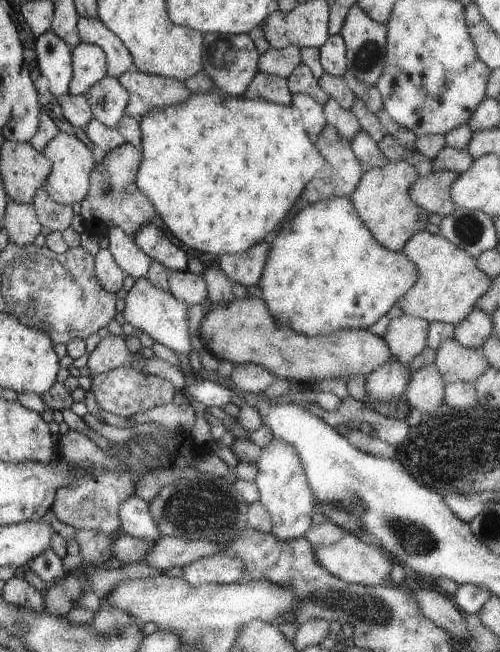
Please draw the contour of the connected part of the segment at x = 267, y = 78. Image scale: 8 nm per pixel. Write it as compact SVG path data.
M265 73L256 74L244 98L266 100L266 102L274 102L282 106L290 106L294 100L286 77Z

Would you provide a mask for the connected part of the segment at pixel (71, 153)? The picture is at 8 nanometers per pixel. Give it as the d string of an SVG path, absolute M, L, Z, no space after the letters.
M60 131L53 140L50 140L50 144L42 153L47 156L54 168L42 189L48 192L48 196L54 202L62 205L72 206L76 202L82 202L90 193L94 173L92 168L96 167L92 152L86 148L86 144L82 144L76 136L68 136L66 132Z

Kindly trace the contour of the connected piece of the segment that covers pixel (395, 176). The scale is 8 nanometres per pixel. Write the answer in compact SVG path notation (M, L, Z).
M388 161L385 166L366 169L359 188L350 198L355 204L359 218L366 224L379 243L390 251L403 251L407 242L416 233L424 231L426 212L415 203L411 188L420 180L421 175L405 161Z

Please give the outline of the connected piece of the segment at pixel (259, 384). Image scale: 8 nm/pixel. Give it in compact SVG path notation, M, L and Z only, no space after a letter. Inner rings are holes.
M252 363L234 365L229 378L234 382L235 388L252 394L266 391L275 380L272 372Z

